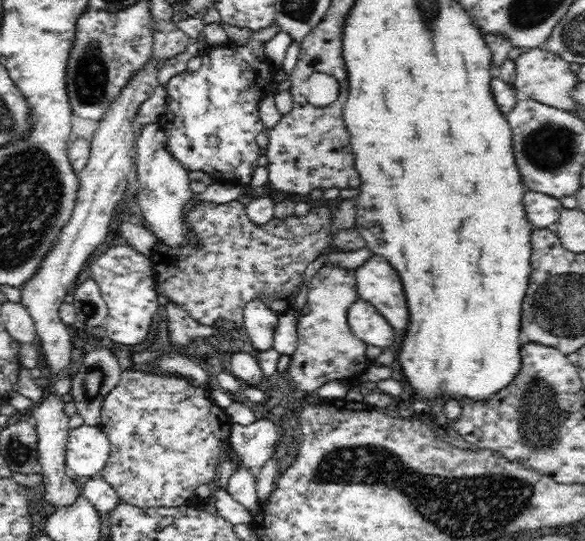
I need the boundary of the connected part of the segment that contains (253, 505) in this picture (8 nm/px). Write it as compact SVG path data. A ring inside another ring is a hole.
M237 468L229 477L226 490L234 500L248 508L252 516L260 510L262 503L256 493L256 478L248 468Z

